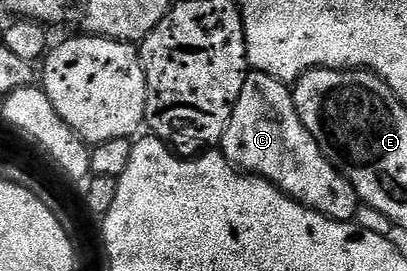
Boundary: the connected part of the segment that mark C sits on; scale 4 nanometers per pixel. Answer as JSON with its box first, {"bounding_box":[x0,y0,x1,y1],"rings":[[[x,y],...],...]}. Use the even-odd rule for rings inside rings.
{"bounding_box":[219,70,359,223],"rings":[[[250,70],[243,81],[243,93],[239,93],[239,101],[235,101],[235,109],[231,113],[231,121],[225,126],[219,151],[234,167],[275,184],[283,194],[290,195],[294,201],[304,207],[310,207],[320,215],[326,215],[327,218],[340,223],[348,223],[357,218],[359,200],[356,189],[343,172],[338,171],[335,165],[331,165],[323,149],[319,149],[315,137],[307,133],[307,125],[303,125],[295,109],[292,90],[267,73]]]}

